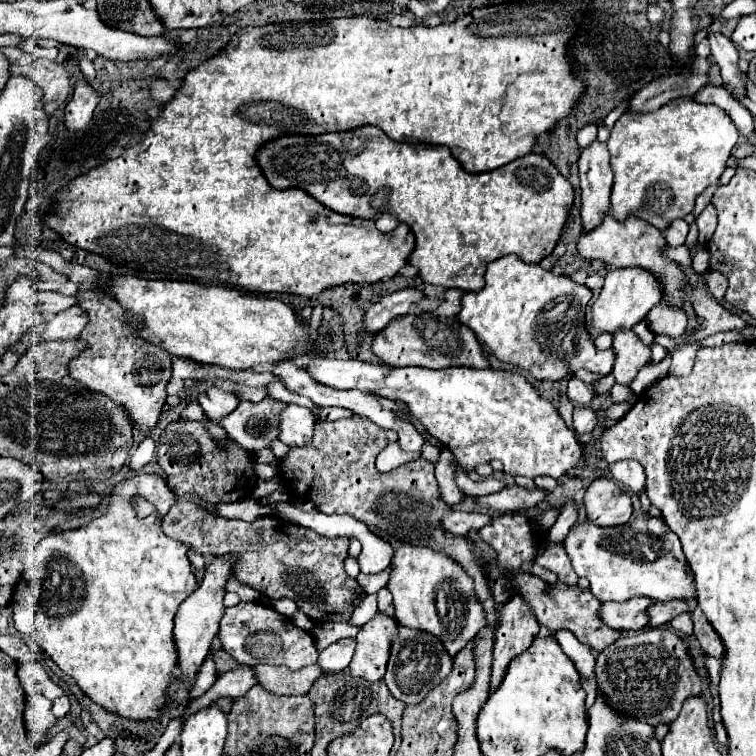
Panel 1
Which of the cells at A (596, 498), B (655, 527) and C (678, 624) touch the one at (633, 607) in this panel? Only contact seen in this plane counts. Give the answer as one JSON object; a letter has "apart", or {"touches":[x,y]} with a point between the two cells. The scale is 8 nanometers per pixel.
{"A":"apart","B":{"touches":[629,598]},"C":"apart"}

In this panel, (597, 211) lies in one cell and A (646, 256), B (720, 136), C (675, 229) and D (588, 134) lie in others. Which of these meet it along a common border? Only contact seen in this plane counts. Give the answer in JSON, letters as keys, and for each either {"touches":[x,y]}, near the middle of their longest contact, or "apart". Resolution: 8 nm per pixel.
{"A":{"touches":[595,226]},"B":{"touches":[613,173]},"C":"apart","D":{"touches":[588,145]}}

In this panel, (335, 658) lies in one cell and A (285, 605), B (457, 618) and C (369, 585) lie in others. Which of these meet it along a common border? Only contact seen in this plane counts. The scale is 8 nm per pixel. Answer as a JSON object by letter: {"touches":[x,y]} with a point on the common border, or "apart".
{"A":"apart","B":"apart","C":"apart"}

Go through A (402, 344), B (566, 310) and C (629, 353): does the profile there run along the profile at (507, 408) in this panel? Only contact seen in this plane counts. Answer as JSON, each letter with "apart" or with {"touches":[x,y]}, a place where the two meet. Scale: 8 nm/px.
{"A":{"touches":[433,369]},"B":{"touches":[521,372]},"C":"apart"}

